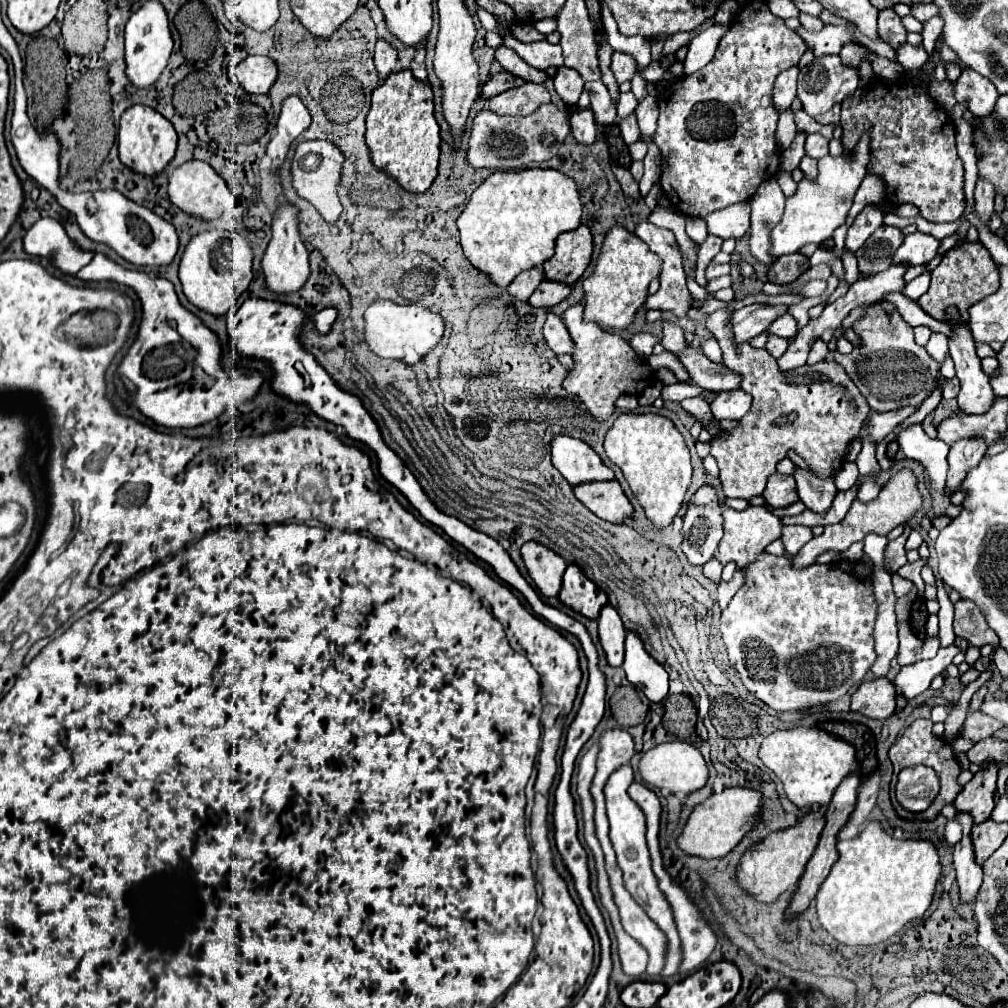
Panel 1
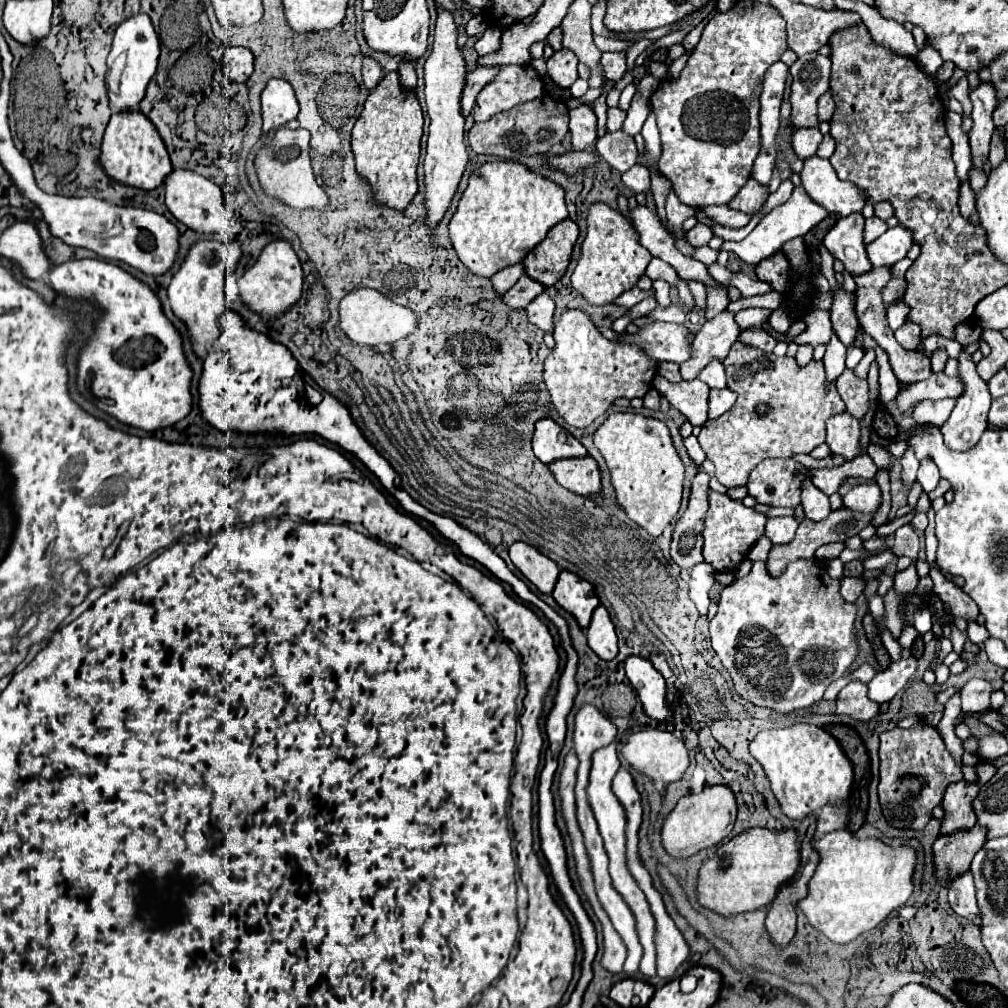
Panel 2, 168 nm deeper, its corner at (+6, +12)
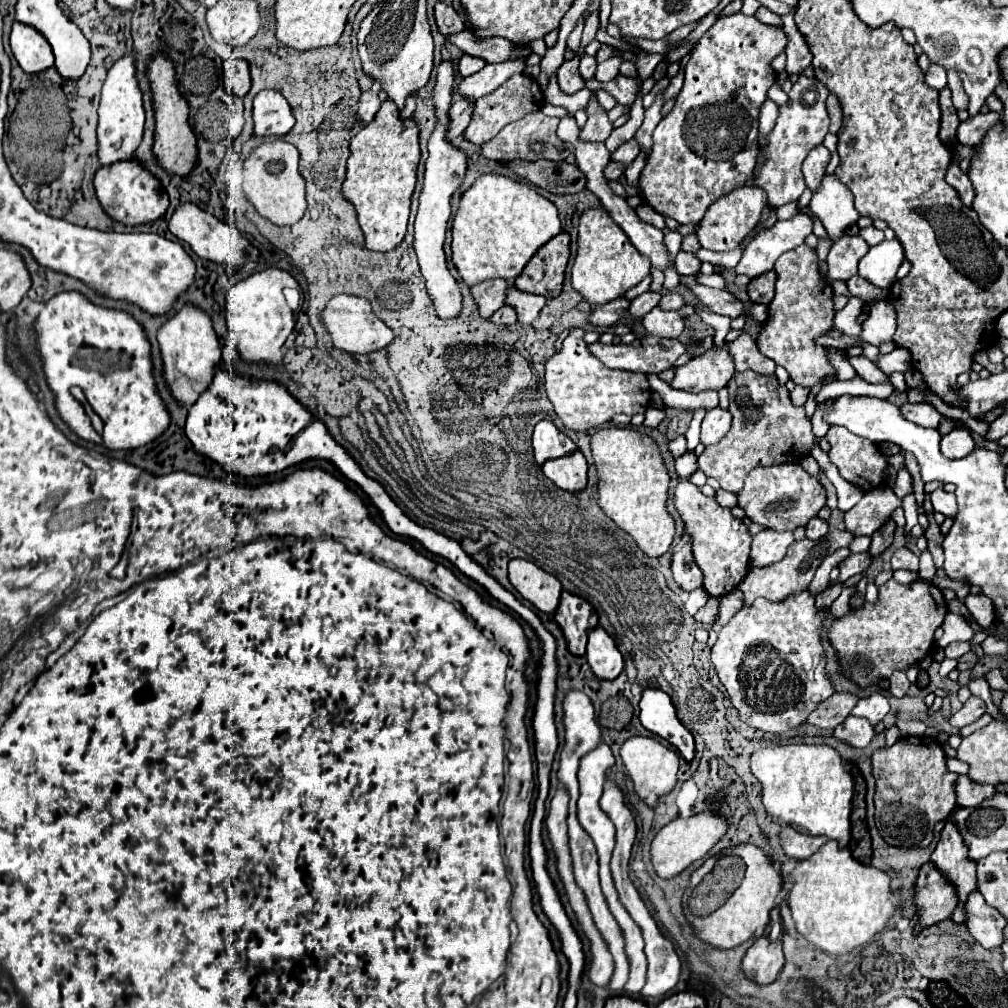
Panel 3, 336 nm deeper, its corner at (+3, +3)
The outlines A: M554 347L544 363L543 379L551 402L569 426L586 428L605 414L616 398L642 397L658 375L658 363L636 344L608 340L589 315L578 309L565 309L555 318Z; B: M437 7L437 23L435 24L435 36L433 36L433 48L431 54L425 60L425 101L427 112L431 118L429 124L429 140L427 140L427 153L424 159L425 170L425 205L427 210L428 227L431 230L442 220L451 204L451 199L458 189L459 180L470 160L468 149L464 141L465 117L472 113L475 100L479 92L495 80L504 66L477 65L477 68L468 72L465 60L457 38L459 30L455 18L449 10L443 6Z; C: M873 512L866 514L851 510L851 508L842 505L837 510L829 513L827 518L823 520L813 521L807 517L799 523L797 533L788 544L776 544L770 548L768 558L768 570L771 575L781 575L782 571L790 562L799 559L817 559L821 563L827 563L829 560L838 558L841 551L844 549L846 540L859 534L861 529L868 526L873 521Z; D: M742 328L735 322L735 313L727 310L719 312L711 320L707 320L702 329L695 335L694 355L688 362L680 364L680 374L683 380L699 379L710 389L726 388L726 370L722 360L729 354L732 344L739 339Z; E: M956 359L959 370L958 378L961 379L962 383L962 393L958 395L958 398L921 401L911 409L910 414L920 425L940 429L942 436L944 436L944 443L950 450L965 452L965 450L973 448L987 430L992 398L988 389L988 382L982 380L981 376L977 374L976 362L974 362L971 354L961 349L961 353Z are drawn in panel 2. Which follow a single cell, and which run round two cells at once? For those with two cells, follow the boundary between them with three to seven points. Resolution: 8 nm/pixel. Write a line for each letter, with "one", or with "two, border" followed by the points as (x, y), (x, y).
A: one
B: two, border (467, 70), (465, 84), (460, 97), (460, 108), (464, 117)
C: two, border (843, 544), (841, 542), (832, 542), (821, 545), (814, 552), (814, 558)
D: two, border (721, 361), (717, 358), (712, 358), (698, 372), (696, 378)
E: two, border (956, 399), (954, 406), (947, 419), (940, 426), (940, 429)

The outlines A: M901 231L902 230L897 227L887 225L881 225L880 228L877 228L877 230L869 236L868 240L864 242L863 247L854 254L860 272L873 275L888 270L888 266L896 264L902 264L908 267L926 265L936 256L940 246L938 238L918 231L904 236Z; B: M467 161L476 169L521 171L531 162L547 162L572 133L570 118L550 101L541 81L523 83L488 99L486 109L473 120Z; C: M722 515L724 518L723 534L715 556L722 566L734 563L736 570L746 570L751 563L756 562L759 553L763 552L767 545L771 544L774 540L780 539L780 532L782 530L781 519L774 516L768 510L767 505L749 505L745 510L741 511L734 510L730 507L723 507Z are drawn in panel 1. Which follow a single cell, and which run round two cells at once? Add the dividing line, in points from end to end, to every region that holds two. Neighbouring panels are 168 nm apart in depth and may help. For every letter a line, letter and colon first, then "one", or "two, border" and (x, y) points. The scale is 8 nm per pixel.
A: two, border (904, 236), (902, 242), (894, 250), (890, 260), (892, 264)
B: two, border (549, 100), (527, 115), (500, 115), (486, 108)
C: one

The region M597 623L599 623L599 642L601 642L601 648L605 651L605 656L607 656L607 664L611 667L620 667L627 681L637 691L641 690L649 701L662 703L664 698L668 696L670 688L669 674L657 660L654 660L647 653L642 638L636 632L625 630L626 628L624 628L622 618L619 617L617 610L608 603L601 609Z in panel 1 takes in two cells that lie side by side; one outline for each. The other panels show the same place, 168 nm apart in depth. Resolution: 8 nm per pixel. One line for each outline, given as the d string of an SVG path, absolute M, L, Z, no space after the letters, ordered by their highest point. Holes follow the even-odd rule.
M607 603L601 609L597 623L599 623L599 642L601 642L601 648L607 656L607 664L611 667L621 668L624 662L627 636L622 618L619 617L617 610Z
M627 631L625 640L623 676L643 692L653 703L662 703L668 696L669 674L657 660L647 653L644 641L636 632Z

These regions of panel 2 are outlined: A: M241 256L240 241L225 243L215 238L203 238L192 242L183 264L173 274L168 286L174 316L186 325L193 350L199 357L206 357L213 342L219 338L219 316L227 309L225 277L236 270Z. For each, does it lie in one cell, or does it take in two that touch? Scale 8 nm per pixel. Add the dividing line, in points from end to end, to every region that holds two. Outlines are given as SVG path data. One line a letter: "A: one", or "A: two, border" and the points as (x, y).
A: one

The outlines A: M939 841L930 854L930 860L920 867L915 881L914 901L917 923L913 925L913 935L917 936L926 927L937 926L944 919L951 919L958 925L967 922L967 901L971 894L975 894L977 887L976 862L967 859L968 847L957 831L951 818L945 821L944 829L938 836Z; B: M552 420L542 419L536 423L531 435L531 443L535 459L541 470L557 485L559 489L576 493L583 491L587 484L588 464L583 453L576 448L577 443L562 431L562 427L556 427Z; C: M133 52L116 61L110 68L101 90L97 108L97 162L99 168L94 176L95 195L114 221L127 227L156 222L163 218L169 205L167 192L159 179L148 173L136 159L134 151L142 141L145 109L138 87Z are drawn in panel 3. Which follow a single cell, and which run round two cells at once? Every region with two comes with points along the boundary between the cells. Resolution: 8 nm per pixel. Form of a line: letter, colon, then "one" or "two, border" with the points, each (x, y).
A: two, border (929, 862), (955, 891), (956, 905), (950, 917)
B: two, border (576, 449), (573, 449), (568, 454), (550, 458), (541, 465)
C: two, border (133, 158), (129, 161), (118, 161), (106, 167), (99, 167)

